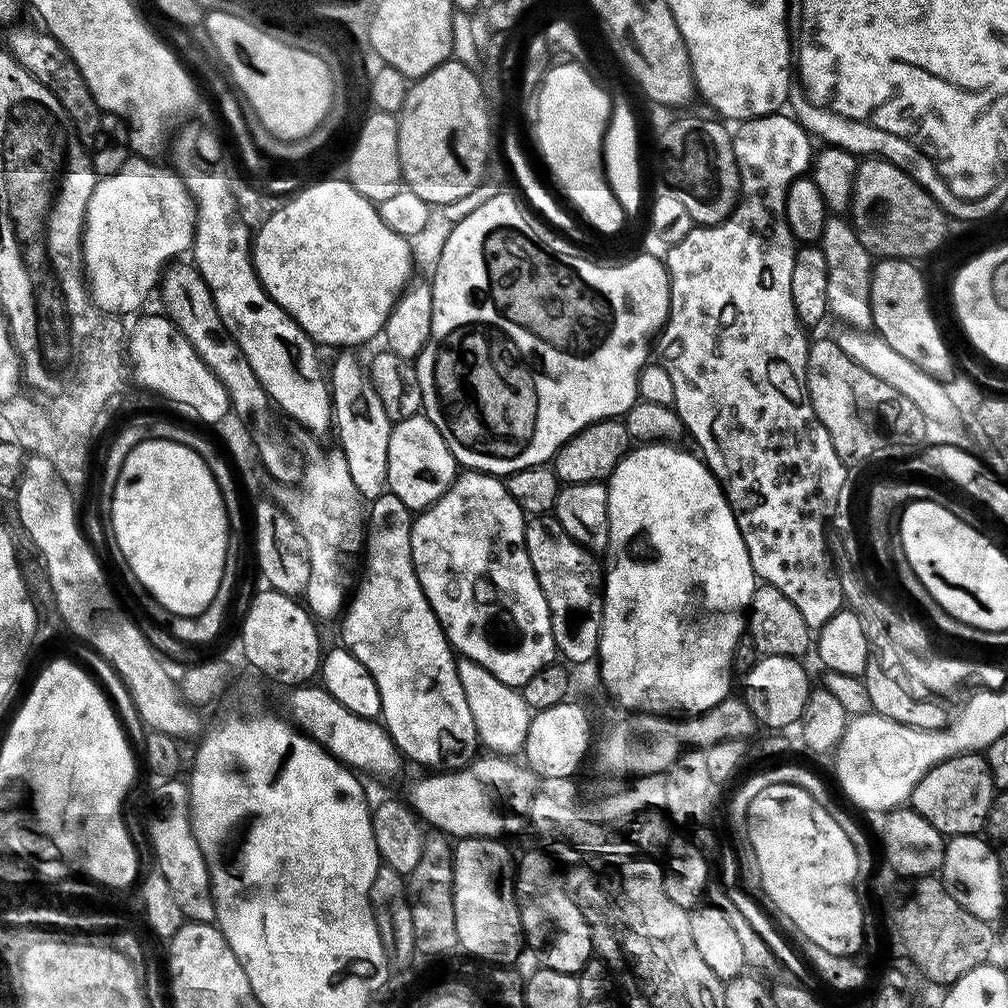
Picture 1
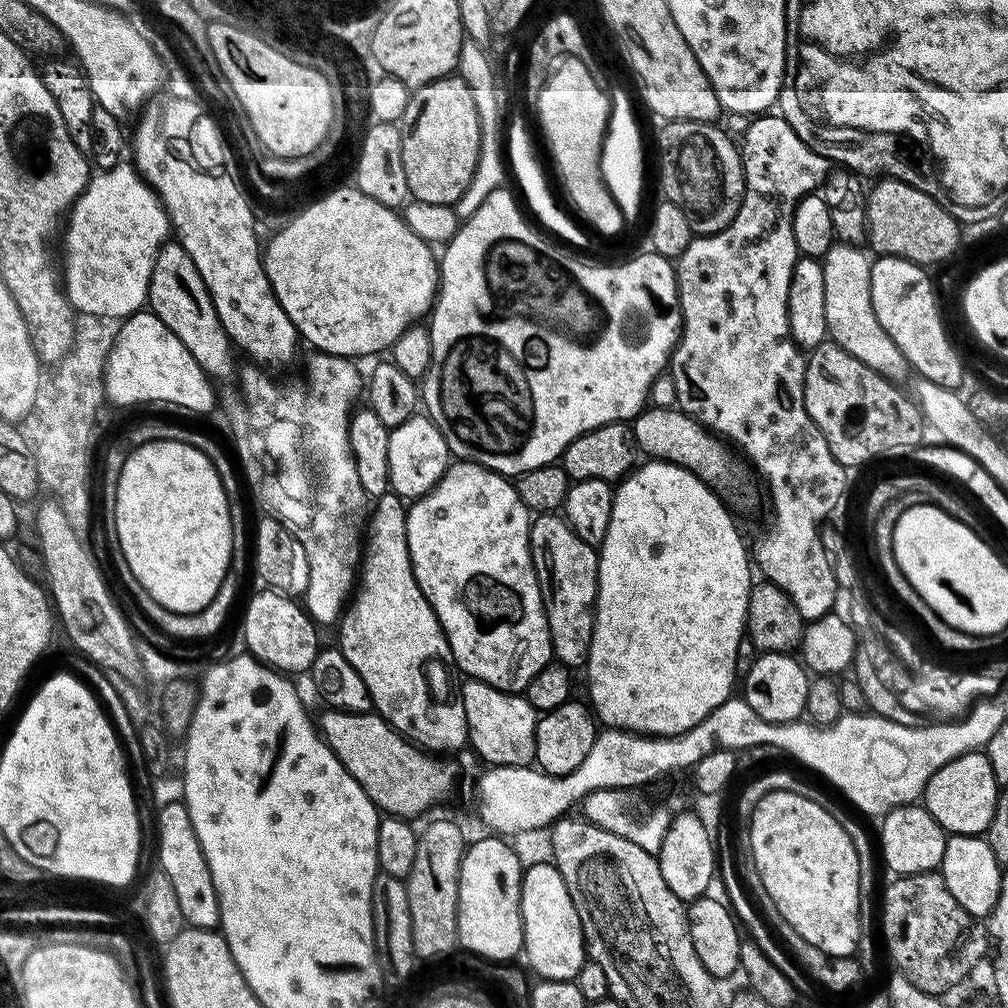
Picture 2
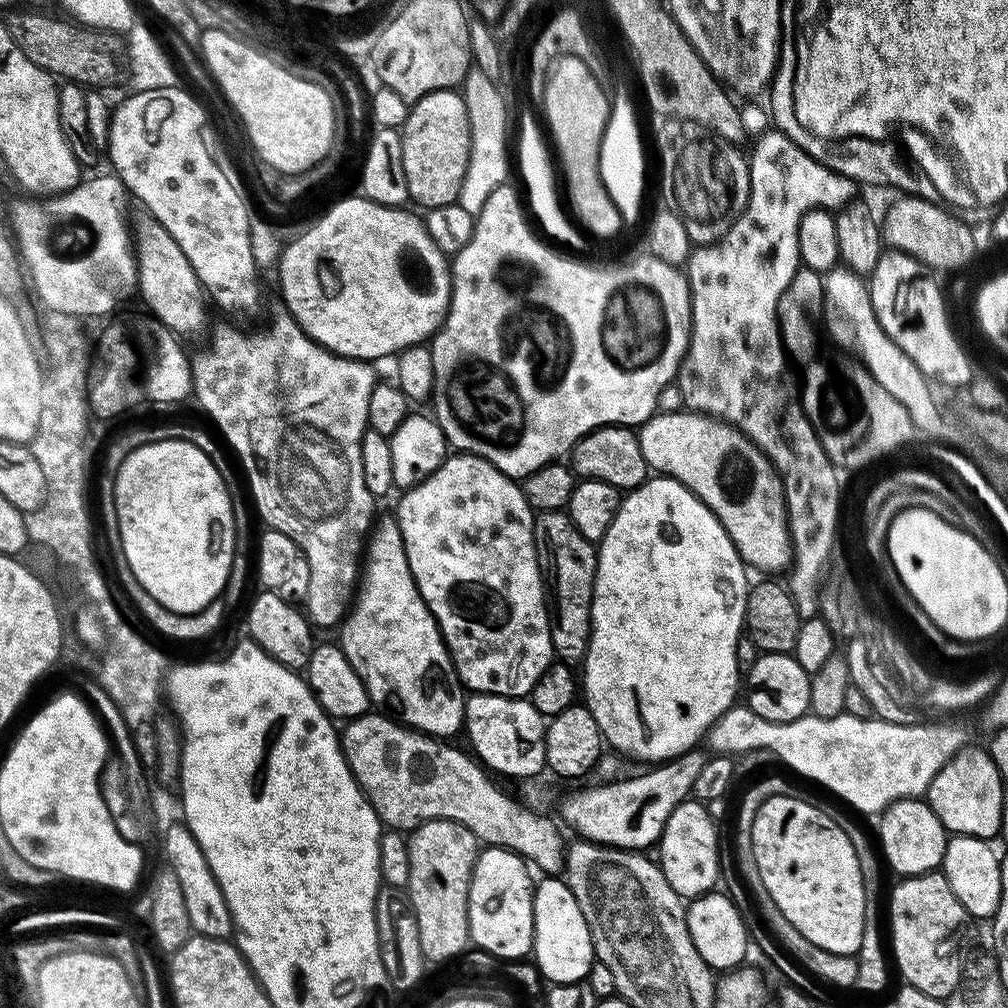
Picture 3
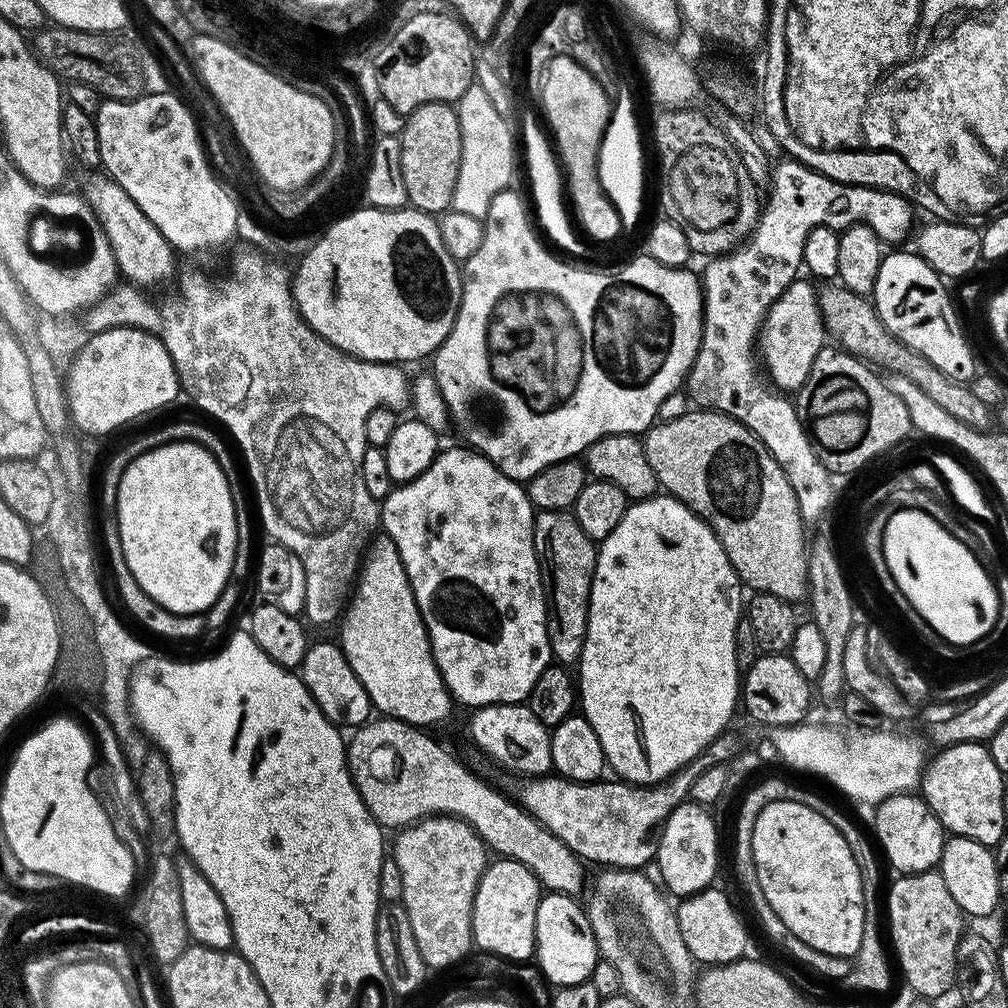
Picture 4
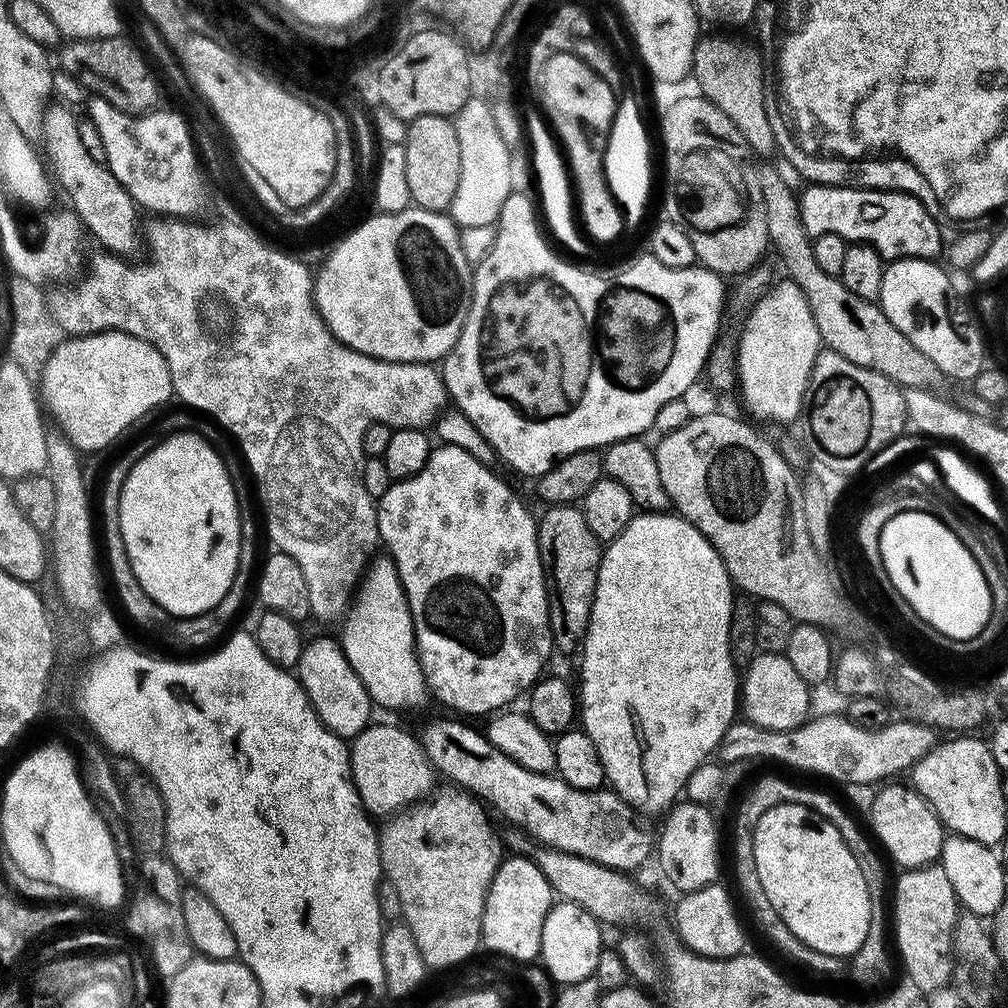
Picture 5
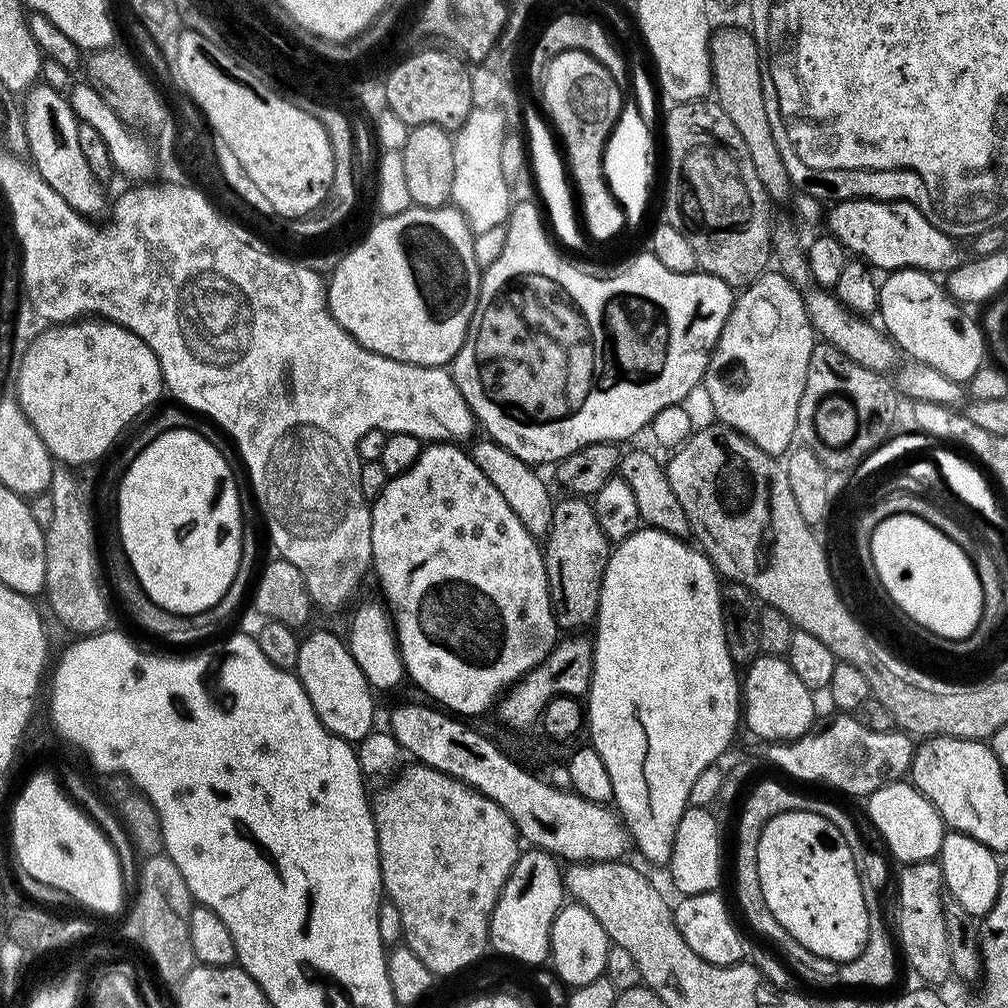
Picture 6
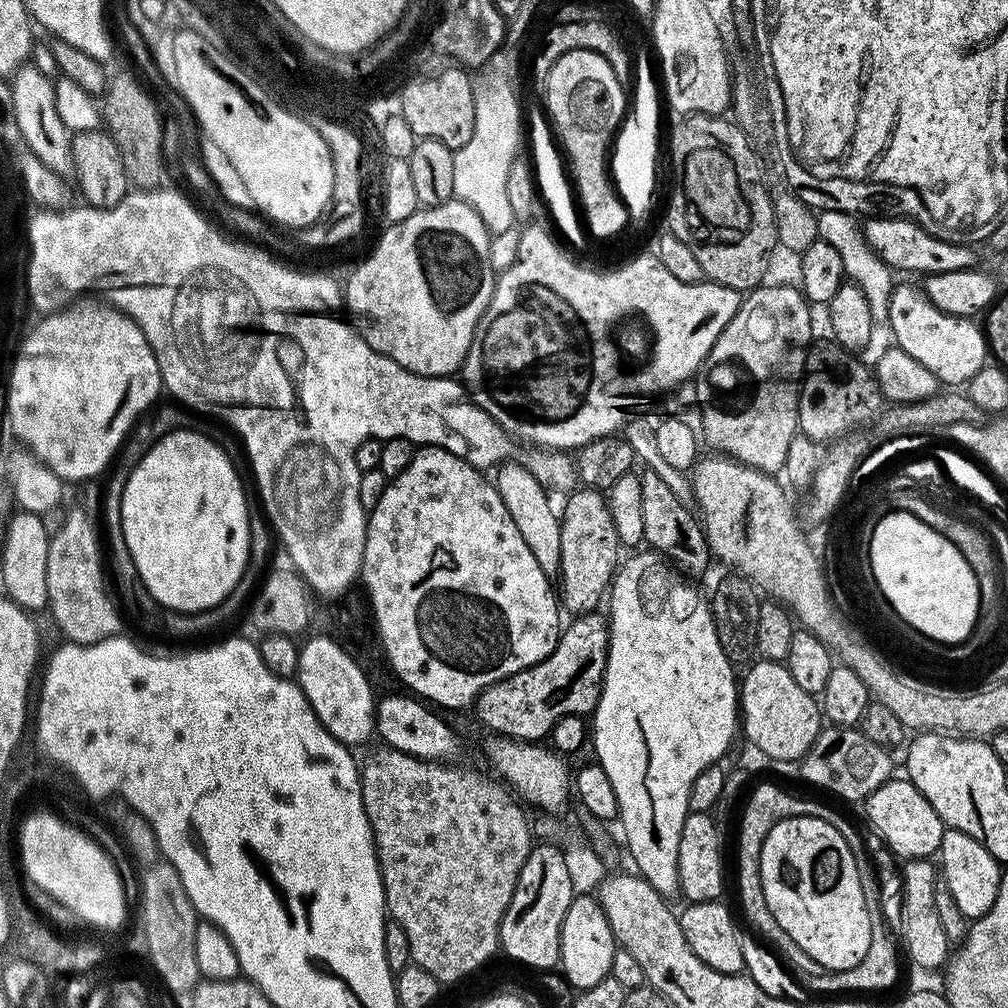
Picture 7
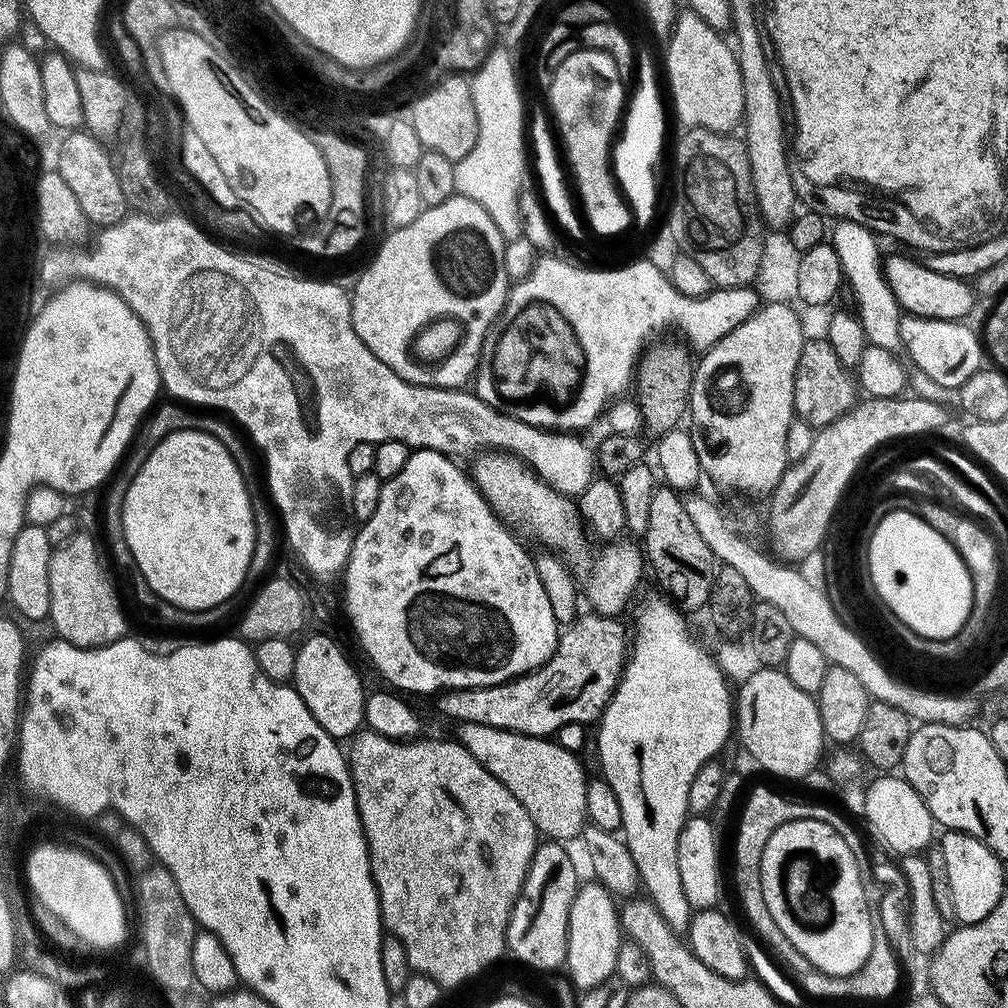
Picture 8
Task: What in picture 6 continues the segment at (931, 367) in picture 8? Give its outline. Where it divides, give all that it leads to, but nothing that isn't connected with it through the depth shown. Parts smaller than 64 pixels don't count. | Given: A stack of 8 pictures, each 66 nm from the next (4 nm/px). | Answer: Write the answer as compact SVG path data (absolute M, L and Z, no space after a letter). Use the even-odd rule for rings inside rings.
M903 268L889 272L879 285L879 323L901 353L913 361L933 367L948 379L967 382L985 363L986 336L967 316L965 309L948 294L931 272Z

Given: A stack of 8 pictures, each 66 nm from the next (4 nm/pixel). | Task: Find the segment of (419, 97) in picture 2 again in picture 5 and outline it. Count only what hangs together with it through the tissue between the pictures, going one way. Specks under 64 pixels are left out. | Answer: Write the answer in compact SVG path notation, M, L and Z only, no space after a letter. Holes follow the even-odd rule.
M423 116L408 124L403 143L406 150L406 183L410 186L412 204L431 212L447 213L458 190L460 151L456 125L446 116Z

